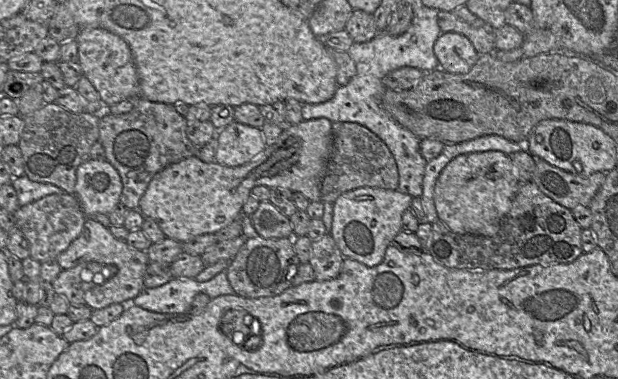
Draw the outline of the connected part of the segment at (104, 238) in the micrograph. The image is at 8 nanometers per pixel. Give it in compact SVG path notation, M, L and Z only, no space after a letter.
M87 218L82 233L57 257L57 262L63 270L88 262L117 266L118 272L115 276L85 292L86 305L92 310L98 310L112 304L133 304L134 298L145 289L144 276L150 260L146 251L138 250L126 241L117 239L112 235L109 228L94 219Z

